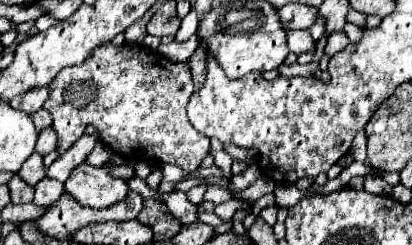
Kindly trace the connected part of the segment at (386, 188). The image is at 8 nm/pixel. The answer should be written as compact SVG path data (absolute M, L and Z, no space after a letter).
M365 175L365 185L363 185L365 191L369 193L377 193L377 195L389 195L391 193L391 185L385 183L385 179L381 177L373 177L373 175Z

